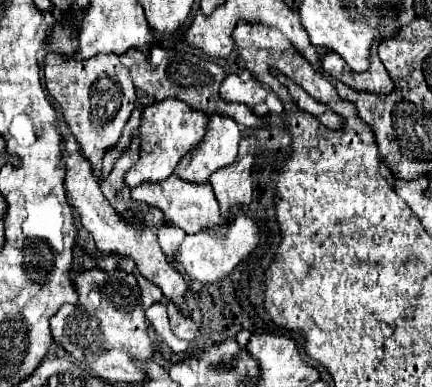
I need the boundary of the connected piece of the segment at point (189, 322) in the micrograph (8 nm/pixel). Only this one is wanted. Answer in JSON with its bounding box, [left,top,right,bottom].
[166,301,198,341]

